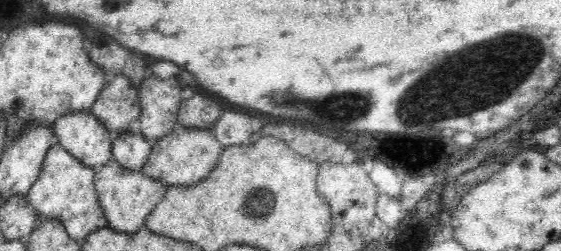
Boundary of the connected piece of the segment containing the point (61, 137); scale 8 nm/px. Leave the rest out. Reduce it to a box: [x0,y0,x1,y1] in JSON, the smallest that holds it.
[52,112,113,171]

